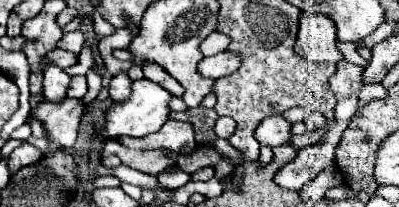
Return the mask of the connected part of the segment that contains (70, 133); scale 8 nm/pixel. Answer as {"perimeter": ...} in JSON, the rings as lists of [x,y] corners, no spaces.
{"perimeter":[[[64,99],[62,103],[42,101],[36,109],[30,111],[30,117],[42,123],[46,135],[50,135],[62,147],[70,149],[76,143],[82,111],[84,107],[76,99]]]}

